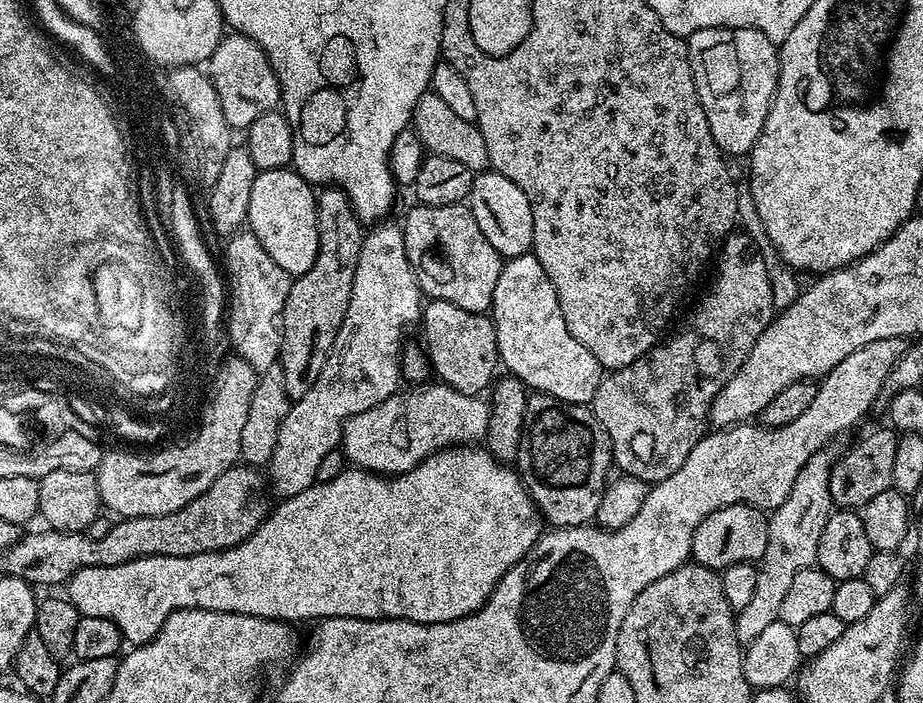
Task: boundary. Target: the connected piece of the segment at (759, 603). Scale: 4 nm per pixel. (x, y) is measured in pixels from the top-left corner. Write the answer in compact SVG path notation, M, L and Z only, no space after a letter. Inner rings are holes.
M827 451L815 452L802 466L798 478L794 478L794 486L782 502L782 506L771 509L768 516L768 545L766 554L758 561L758 583L754 589L754 595L750 606L746 610L736 613L736 637L740 639L741 645L747 646L766 626L770 626L774 621L779 620L782 602L786 599L786 594L790 590L790 585L794 582L794 577L801 570L813 567L816 564L816 555L818 554L818 538L822 538L822 530L826 530L826 522L834 511L831 494L831 474L834 465L833 457L828 457Z

